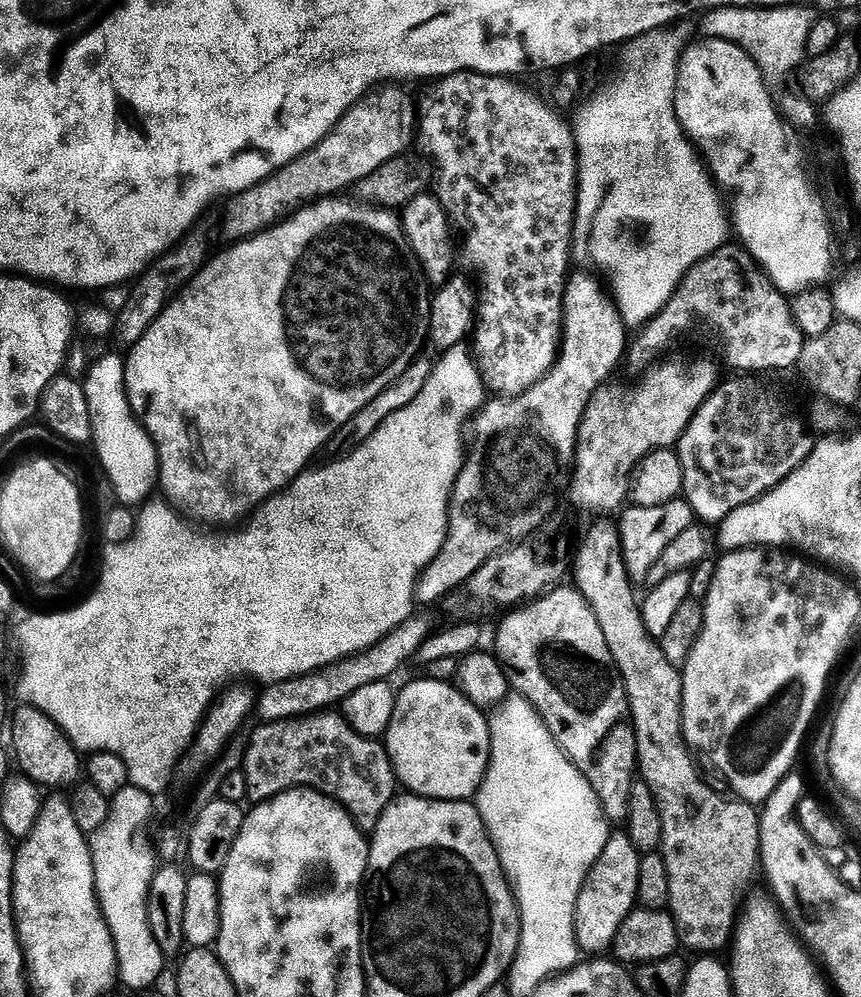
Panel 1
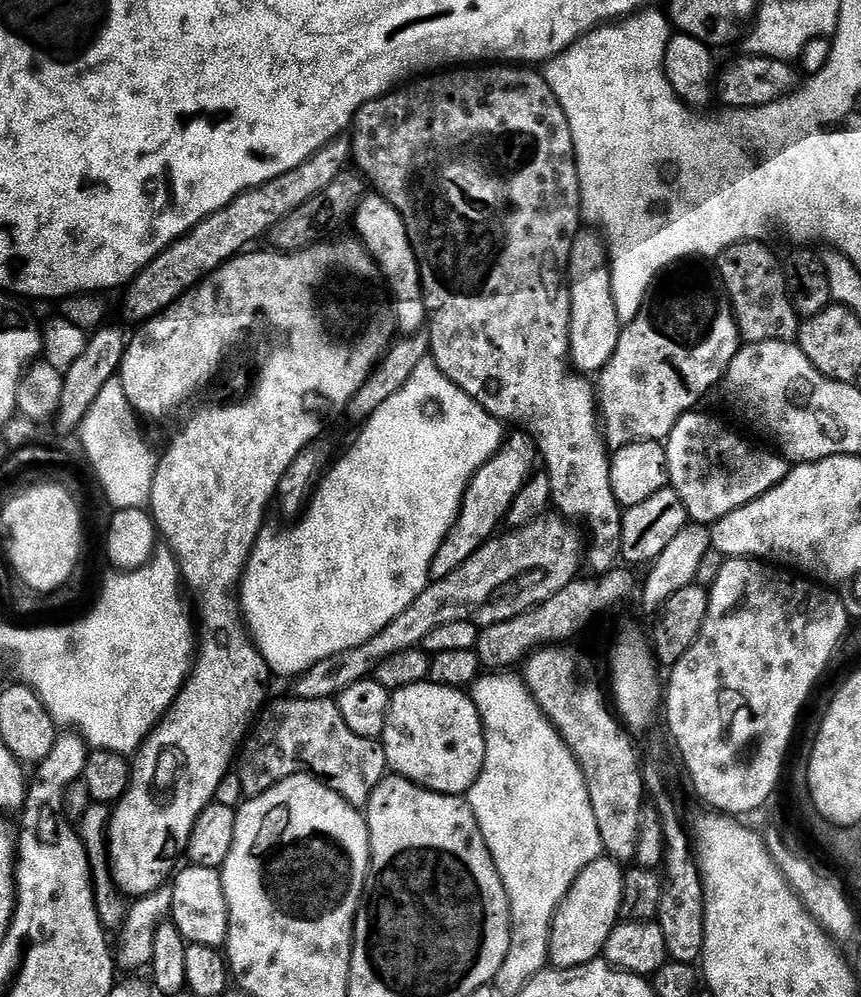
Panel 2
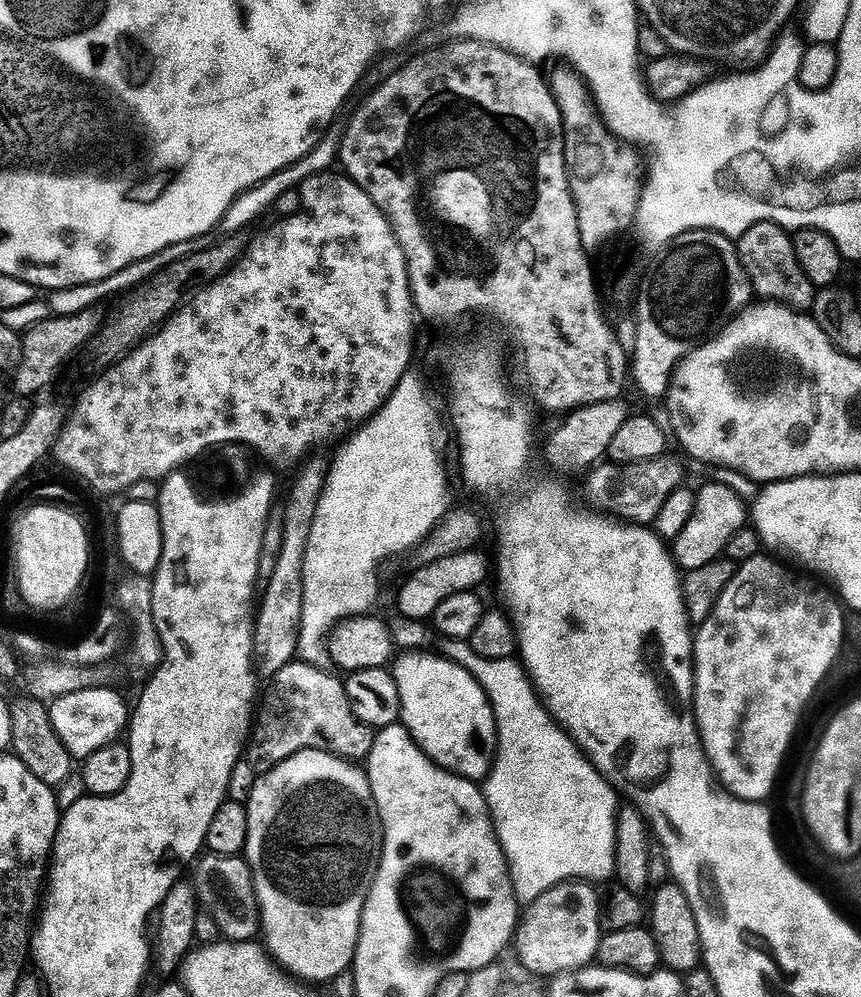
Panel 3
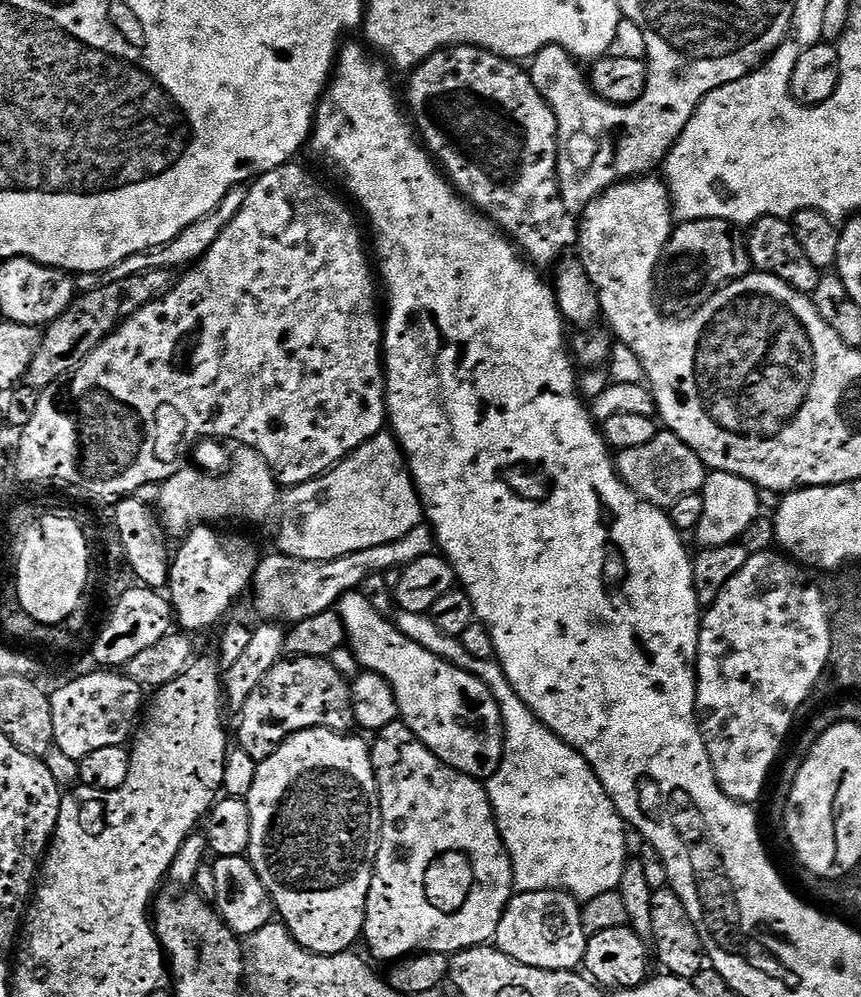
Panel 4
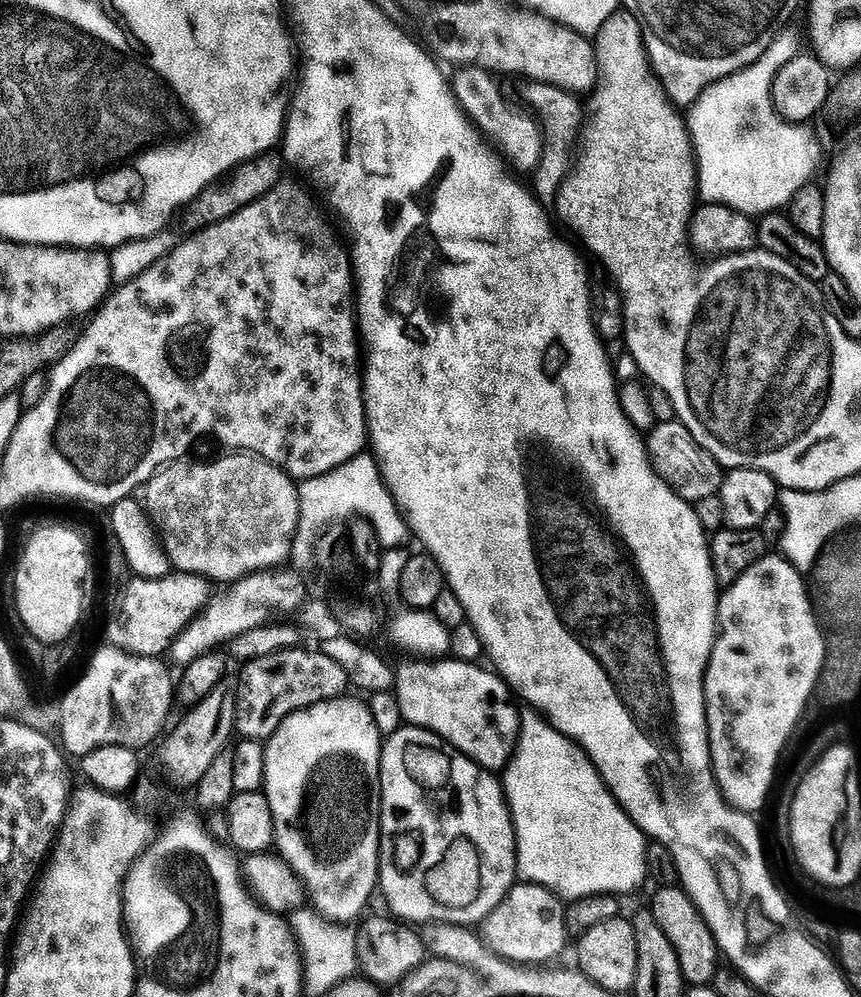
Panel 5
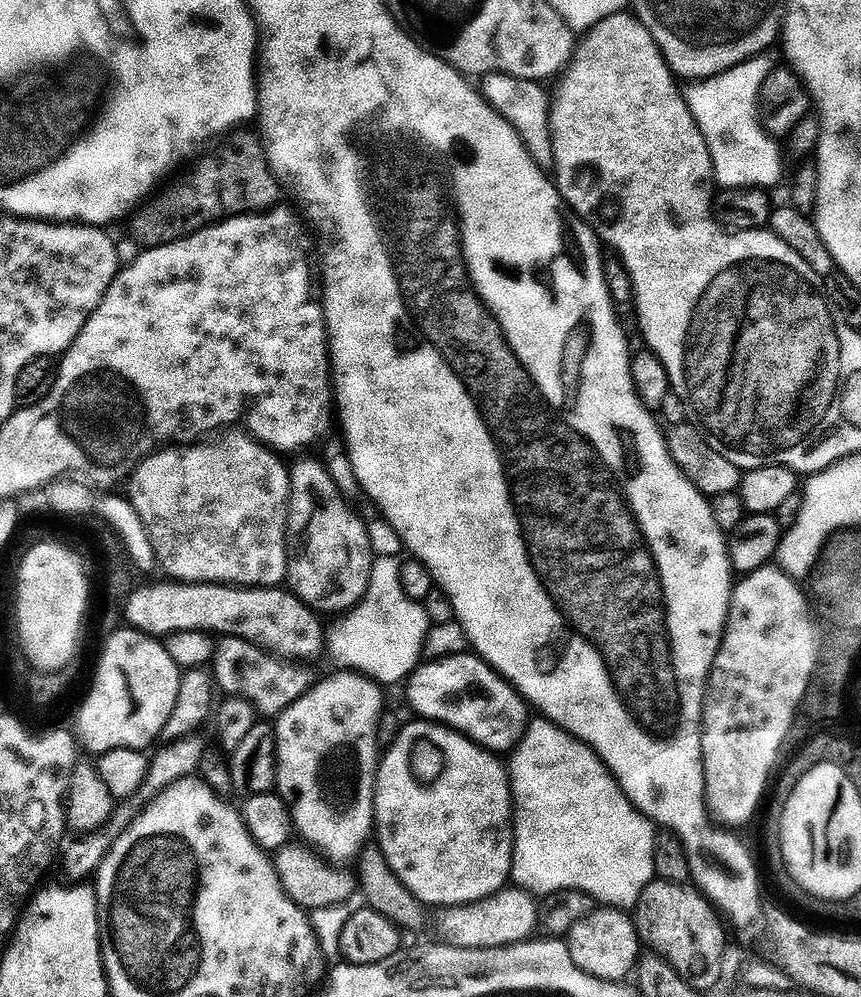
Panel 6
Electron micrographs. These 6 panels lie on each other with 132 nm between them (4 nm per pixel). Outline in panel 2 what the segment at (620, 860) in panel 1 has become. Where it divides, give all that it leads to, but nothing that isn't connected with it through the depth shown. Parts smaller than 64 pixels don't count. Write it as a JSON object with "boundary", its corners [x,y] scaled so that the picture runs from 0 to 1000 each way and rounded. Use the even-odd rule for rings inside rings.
{"boundary":[[[698,857],[676,873],[676,877],[671,877],[671,881],[667,881],[641,922],[640,970],[666,971],[672,967],[684,967],[700,956],[713,929],[722,919],[726,876],[721,864]]]}

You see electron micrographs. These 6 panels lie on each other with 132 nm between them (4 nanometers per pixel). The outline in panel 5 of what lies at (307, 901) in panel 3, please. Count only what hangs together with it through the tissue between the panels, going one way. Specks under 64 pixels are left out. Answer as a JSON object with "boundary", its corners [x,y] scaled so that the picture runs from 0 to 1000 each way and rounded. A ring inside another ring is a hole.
{"boundary":[[[380,701],[360,712],[353,724],[353,752],[308,749],[309,776],[304,791],[318,816],[319,854],[352,884],[354,894],[373,919],[387,926],[417,922],[433,895],[438,894],[441,873],[441,755],[444,740],[434,728],[431,709],[418,702]],[[355,730],[369,732],[355,732]],[[376,730],[376,732],[372,732]],[[348,843],[353,863],[348,867]],[[364,903],[364,904],[362,904]]]}

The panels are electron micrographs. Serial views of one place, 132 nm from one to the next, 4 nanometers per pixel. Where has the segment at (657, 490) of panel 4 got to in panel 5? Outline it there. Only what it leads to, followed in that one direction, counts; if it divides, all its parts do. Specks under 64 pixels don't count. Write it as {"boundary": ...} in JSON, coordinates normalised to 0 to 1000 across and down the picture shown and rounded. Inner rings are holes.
{"boundary":[[[789,423],[778,425],[763,424],[756,433],[751,434],[753,458],[757,460],[757,468],[769,478],[786,497],[800,504],[833,496],[841,486],[842,470],[818,450]]]}

